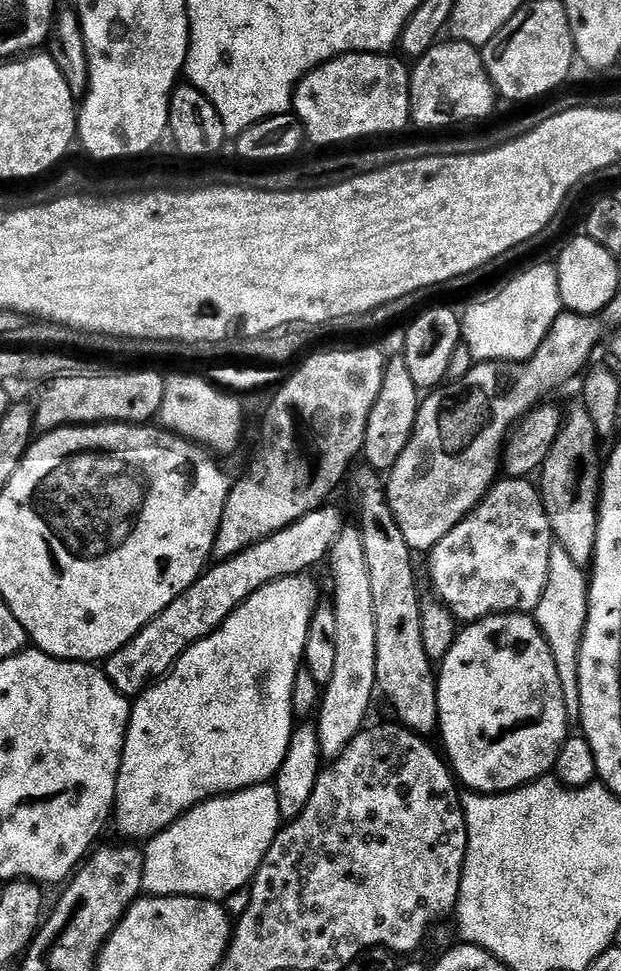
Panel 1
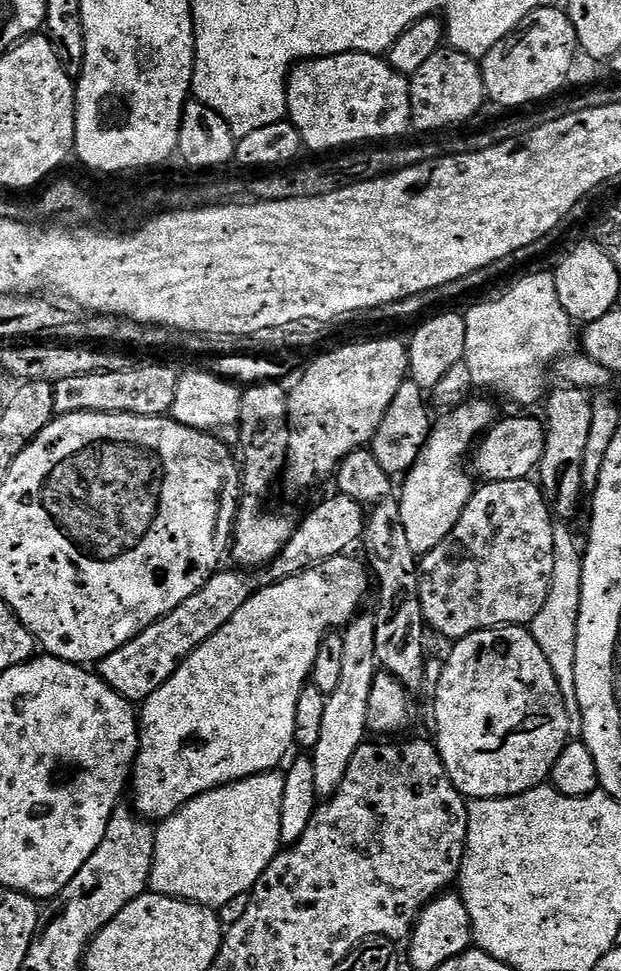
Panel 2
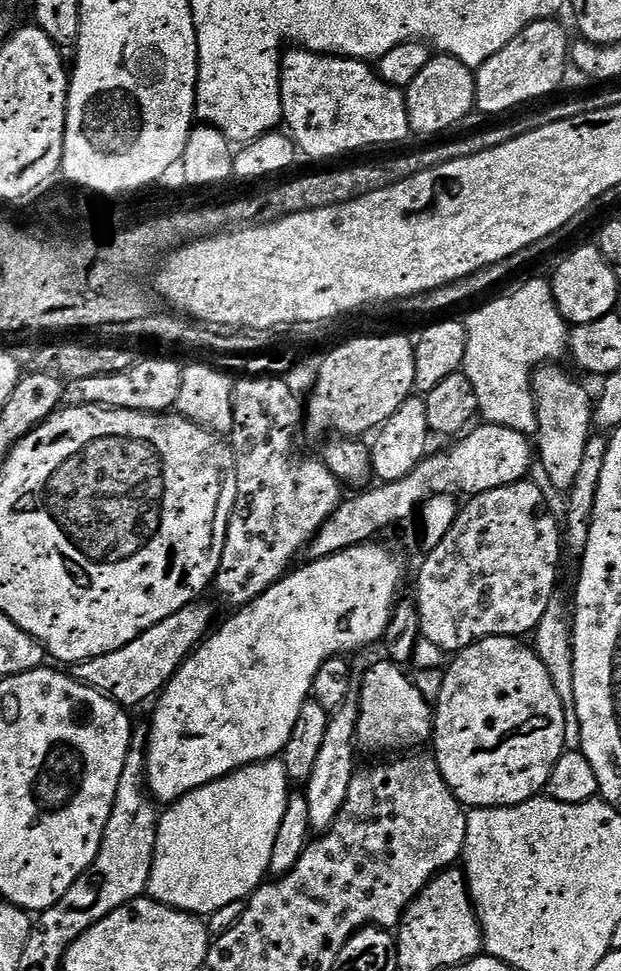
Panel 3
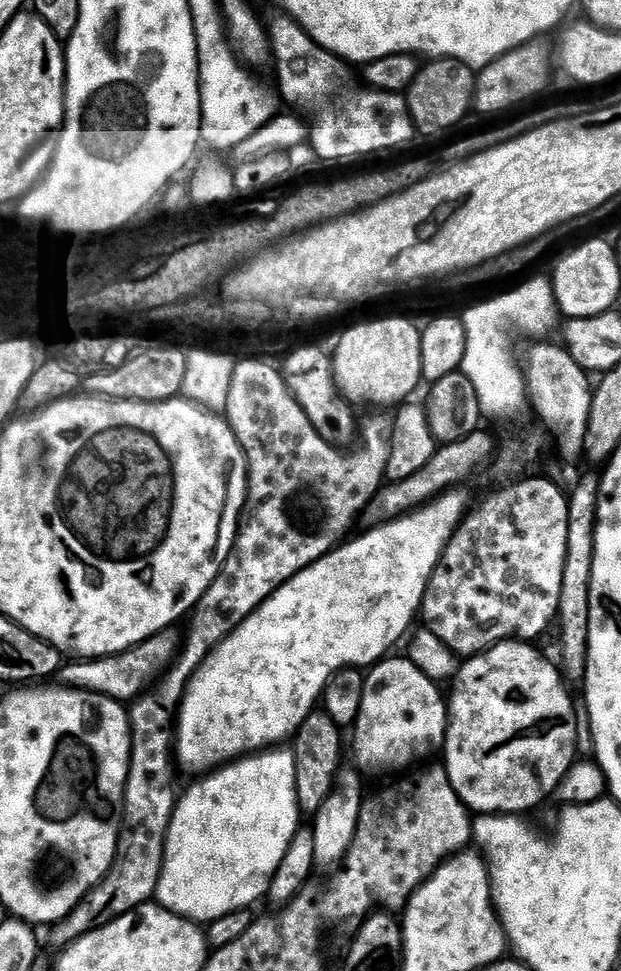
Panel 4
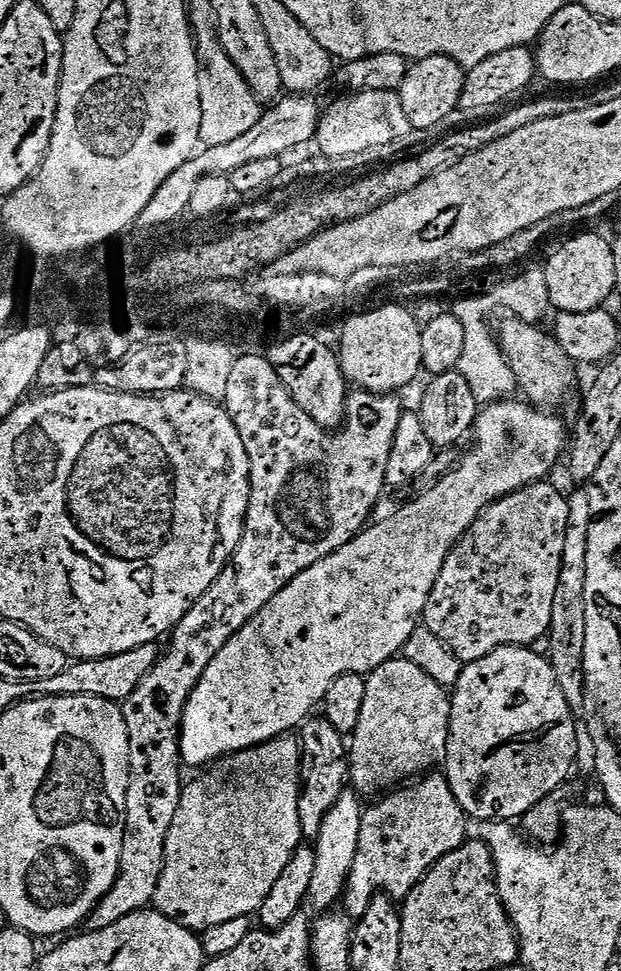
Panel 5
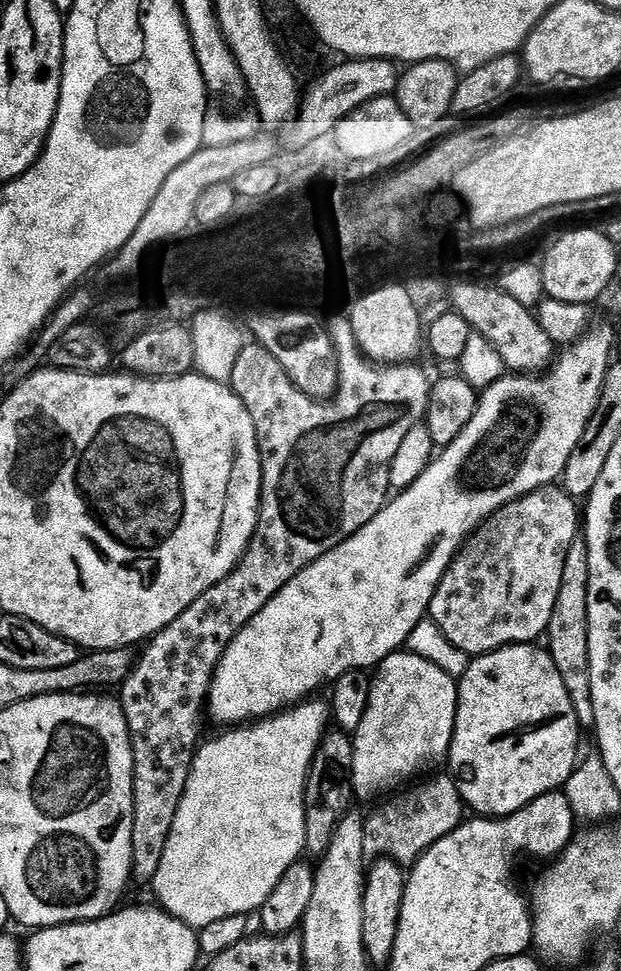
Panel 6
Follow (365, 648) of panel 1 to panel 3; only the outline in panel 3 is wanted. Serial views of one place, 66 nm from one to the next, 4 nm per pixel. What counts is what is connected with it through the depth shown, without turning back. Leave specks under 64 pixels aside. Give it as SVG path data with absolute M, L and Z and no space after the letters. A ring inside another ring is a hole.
M349 698L329 715L326 739L322 742L322 751L318 754L318 762L314 762L311 778L306 782L310 826L313 833L323 834L327 832L332 827L333 822L336 821L336 816L346 802L346 794L350 790L352 775L356 773L358 767L358 761L356 761L356 752L358 753L356 727L358 726L359 713L359 703L355 699Z

